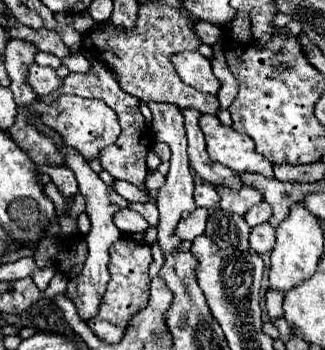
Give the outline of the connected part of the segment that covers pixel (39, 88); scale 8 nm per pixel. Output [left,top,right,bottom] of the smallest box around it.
[28,64,62,96]

